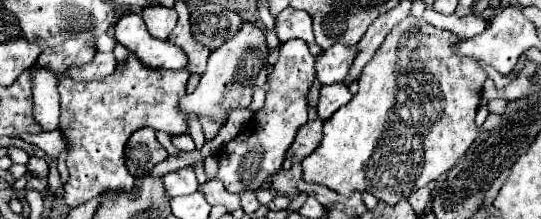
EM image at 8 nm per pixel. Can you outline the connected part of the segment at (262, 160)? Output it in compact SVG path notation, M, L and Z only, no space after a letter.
M289 40L279 48L279 60L273 72L267 76L267 100L265 106L251 118L249 126L233 138L217 156L217 180L229 192L257 190L271 178L285 160L285 154L297 134L297 128L307 122L307 92L315 80L315 56L311 56L305 42Z

